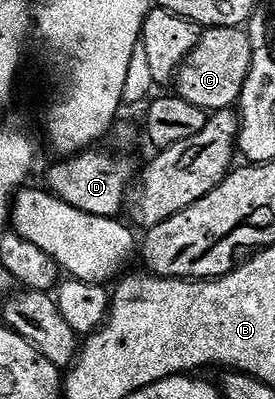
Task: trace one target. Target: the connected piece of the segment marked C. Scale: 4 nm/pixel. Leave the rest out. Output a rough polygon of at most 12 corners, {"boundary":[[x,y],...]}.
{"boundary":[[208,27],[174,90],[203,111],[238,104],[252,61],[243,27]]}

